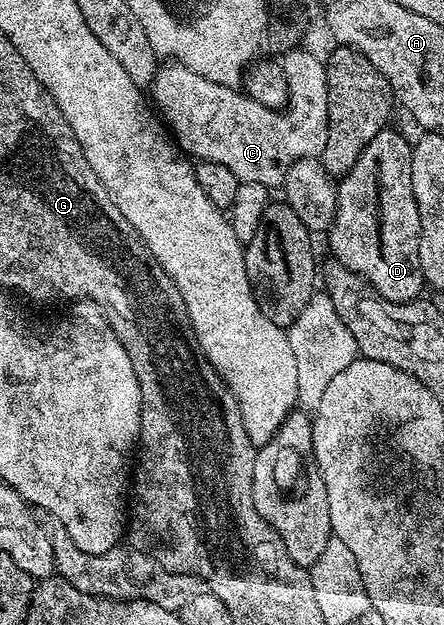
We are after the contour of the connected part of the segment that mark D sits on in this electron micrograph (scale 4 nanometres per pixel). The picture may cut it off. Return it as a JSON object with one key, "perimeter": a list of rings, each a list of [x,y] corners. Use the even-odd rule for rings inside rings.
{"perimeter":[[[387,128],[378,133],[378,140],[368,149],[376,156],[376,174],[380,176],[382,186],[382,230],[378,232],[378,240],[358,240],[356,218],[352,220],[350,198],[346,198],[348,192],[338,192],[334,222],[328,231],[330,250],[334,253],[331,255],[333,261],[344,264],[344,268],[370,282],[380,296],[393,302],[412,302],[424,290],[418,251],[418,235],[422,233],[420,212],[412,192],[412,146],[409,141],[406,143],[404,135]],[[368,246],[378,246],[378,250],[370,252]]]}

